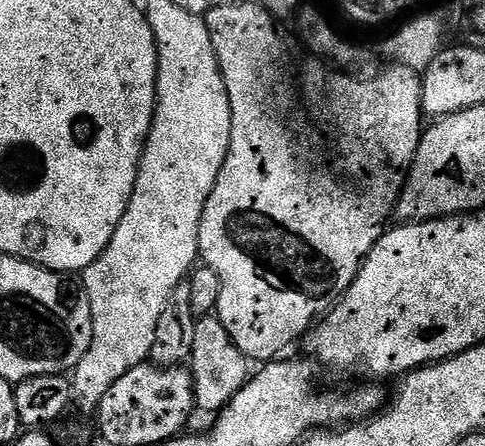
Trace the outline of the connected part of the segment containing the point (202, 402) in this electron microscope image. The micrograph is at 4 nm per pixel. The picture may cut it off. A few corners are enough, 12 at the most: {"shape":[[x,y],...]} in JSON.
{"shape":[[217,314],[197,320],[188,370],[195,408],[217,413],[252,363]]}

